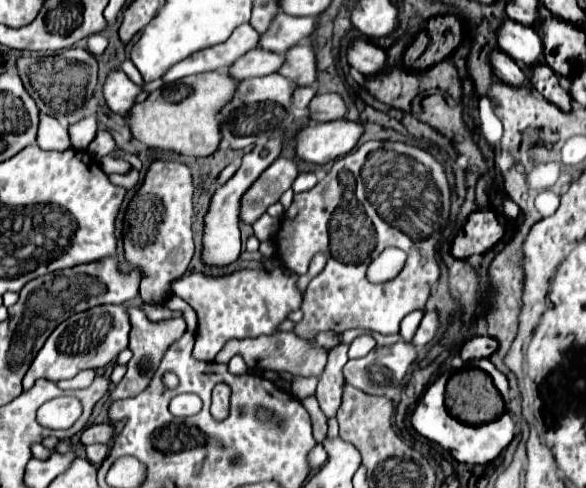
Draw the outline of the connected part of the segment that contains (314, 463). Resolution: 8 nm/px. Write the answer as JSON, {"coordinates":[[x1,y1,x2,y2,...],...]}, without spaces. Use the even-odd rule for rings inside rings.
{"coordinates":[[319,443,319,445,315,445,315,447,309,451,309,455,307,455,307,465,309,465,309,469,311,469,311,471,315,471,315,469,317,469,317,467,321,467,327,459,328,454,325,447]]}

